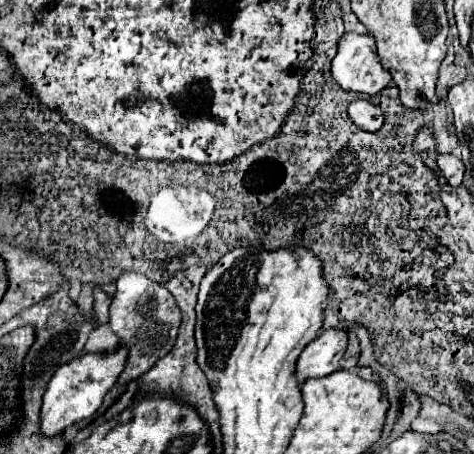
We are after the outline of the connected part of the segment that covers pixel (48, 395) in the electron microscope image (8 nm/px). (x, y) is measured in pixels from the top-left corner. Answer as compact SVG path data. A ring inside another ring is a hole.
M119 347L111 355L85 353L83 357L73 359L67 365L59 367L59 371L51 377L43 395L43 407L39 415L43 437L61 435L67 427L77 425L83 419L89 419L101 407L105 393L113 387L119 373L123 371L125 357L127 357L127 349Z

